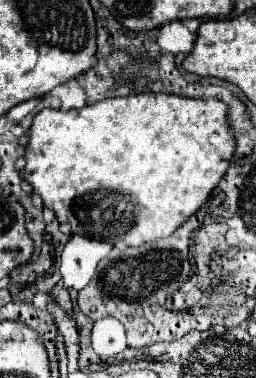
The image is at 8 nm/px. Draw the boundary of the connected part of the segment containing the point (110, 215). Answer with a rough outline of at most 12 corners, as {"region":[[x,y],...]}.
{"region":[[227,105],[41,109],[23,177],[75,235],[143,245],[235,153]]}

